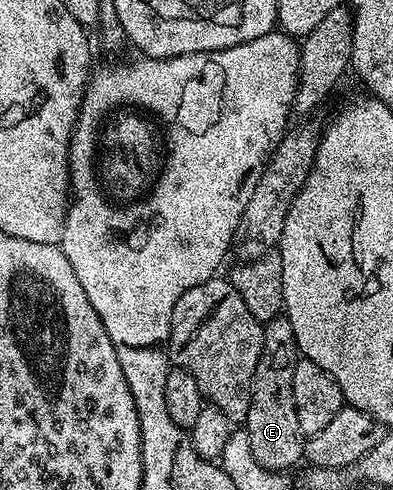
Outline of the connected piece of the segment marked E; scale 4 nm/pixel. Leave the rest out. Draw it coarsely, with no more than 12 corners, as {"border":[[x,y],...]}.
{"border":[[287,317],[263,324],[248,433],[262,469],[304,459]]}

